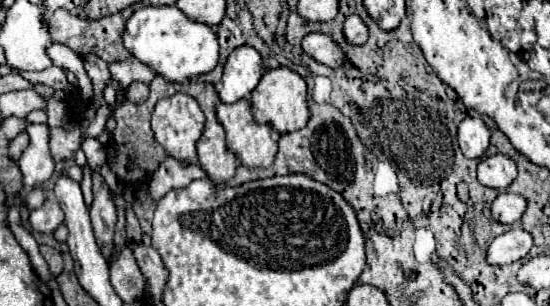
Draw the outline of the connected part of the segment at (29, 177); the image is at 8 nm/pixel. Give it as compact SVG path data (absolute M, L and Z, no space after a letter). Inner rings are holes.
M25 118L27 134L31 138L29 146L19 158L19 168L23 172L23 182L31 188L43 184L53 174L53 158L49 152L49 126L33 124Z

